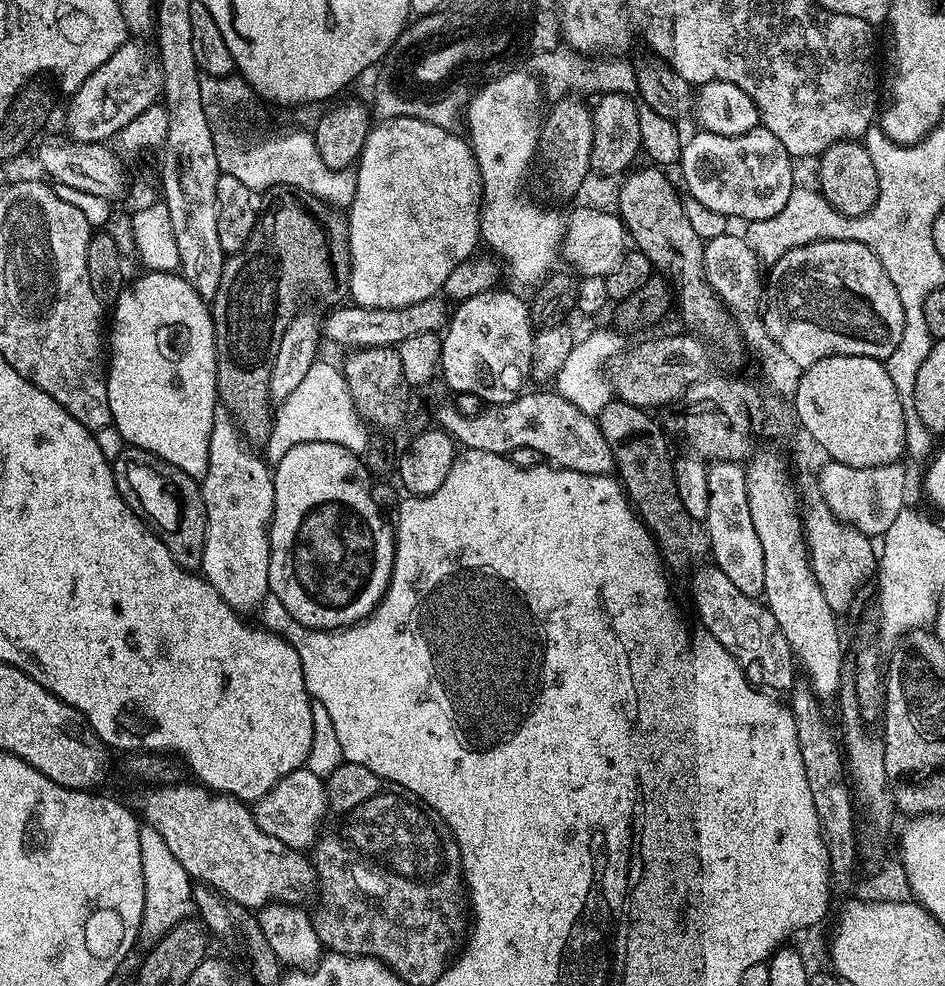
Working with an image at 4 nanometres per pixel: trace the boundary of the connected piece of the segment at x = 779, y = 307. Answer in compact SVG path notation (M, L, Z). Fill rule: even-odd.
M819 240L782 254L771 268L772 273L766 276L766 295L762 300L765 328L770 338L800 368L806 369L819 359L844 355L860 355L884 362L898 350L904 329L902 298L898 298L898 290L894 282L890 282L890 274L886 274L882 262L878 262L862 242Z

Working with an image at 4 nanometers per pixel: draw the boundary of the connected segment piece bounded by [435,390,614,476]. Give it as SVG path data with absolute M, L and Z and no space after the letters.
M525 391L514 401L494 404L484 408L485 412L476 412L467 416L460 408L452 404L440 404L436 408L435 422L448 433L457 445L474 450L486 450L499 456L510 454L522 446L538 450L545 461L558 468L569 468L582 474L603 476L613 471L614 465L610 446L602 438L599 423L587 416L578 406L566 402L559 392Z

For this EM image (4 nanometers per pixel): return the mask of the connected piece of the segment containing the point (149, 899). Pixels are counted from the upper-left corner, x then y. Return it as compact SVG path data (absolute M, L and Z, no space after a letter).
M144 822L138 834L138 850L142 854L142 882L144 883L144 922L143 931L163 934L173 928L179 920L185 919L193 911L192 877L182 870L182 862L174 858L170 846L166 846L166 838L154 830L154 826Z

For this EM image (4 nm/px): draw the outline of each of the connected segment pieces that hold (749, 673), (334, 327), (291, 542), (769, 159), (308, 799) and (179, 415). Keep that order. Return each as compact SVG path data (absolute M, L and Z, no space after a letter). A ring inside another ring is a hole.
M709 568L708 584L698 585L694 594L696 612L700 615L703 631L714 637L739 662L745 678L752 683L753 688L769 694L791 693L797 683L798 668L786 636L777 629L774 614L759 599L738 590L738 586L719 568Z
M431 296L422 302L414 302L405 308L362 308L336 306L322 320L322 336L332 344L341 344L347 350L362 348L396 348L414 334L443 333L449 321L450 308L443 299Z
M306 442L286 450L286 454L275 461L272 481L274 482L274 506L272 522L268 526L268 591L286 606L286 610L302 626L307 628L323 628L335 630L346 628L369 616L373 608L380 603L384 592L388 589L388 580L392 576L392 563L396 557L396 542L393 529L384 521L376 500L372 497L372 488L368 485L370 475L363 459L359 455L348 452L334 442Z
M761 126L738 136L718 135L703 130L697 133L689 141L685 141L680 159L682 176L692 198L714 212L720 212L734 220L742 218L744 222L749 223L772 218L786 206L787 199L796 187L792 166L794 160L768 128Z
M307 766L286 774L286 778L279 780L262 799L255 801L254 804L254 815L258 826L266 830L270 838L278 838L278 842L297 850L311 849L317 843L321 835L320 823L323 822L324 816L326 820L329 812L328 789L325 781L315 776Z
M145 271L145 276L140 276L133 282L132 288L121 288L120 295L114 301L114 307L110 312L110 335L106 340L106 348L110 355L106 360L106 379L108 381L108 401L110 402L110 414L112 424L119 430L125 445L138 448L141 452L149 452L151 456L157 456L164 461L169 468L182 470L193 478L203 477L208 465L208 451L210 450L210 430L214 426L214 410L218 406L216 395L216 335L212 325L212 313L205 301L200 299L194 289L184 281L184 277L176 272Z

